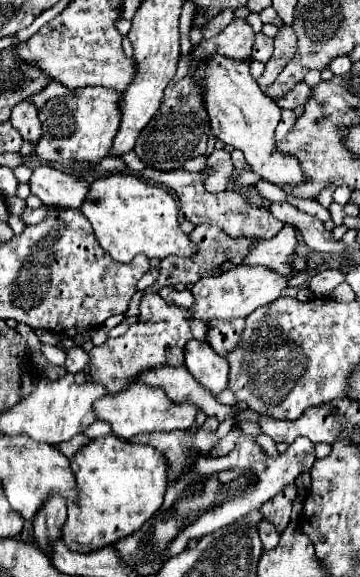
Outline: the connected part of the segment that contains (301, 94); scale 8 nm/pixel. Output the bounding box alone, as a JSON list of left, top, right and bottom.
[275,82,311,108]

